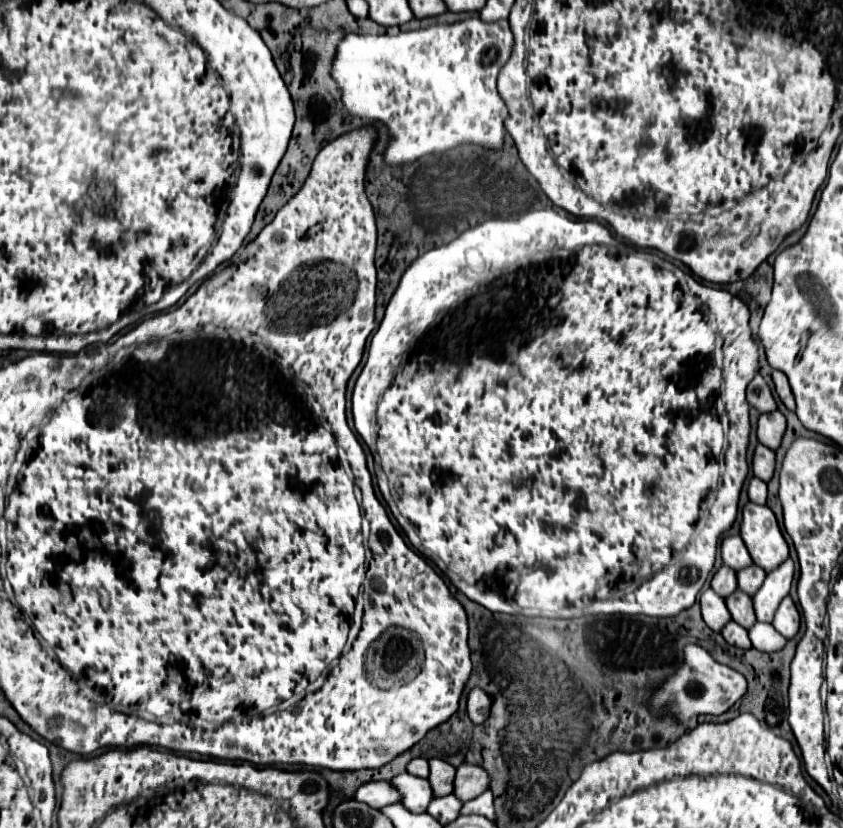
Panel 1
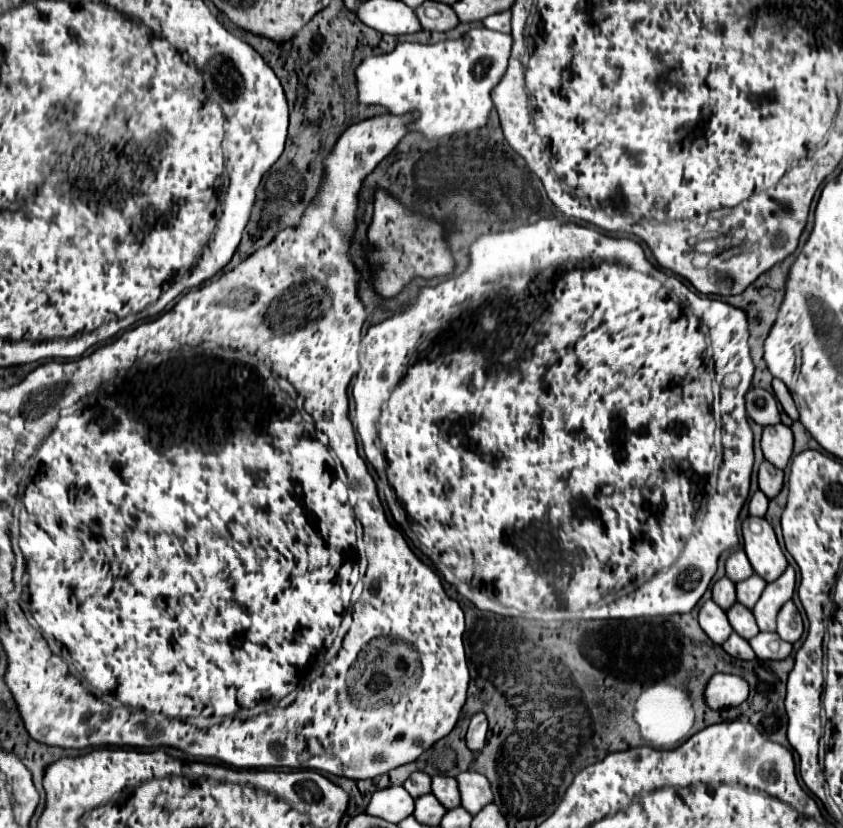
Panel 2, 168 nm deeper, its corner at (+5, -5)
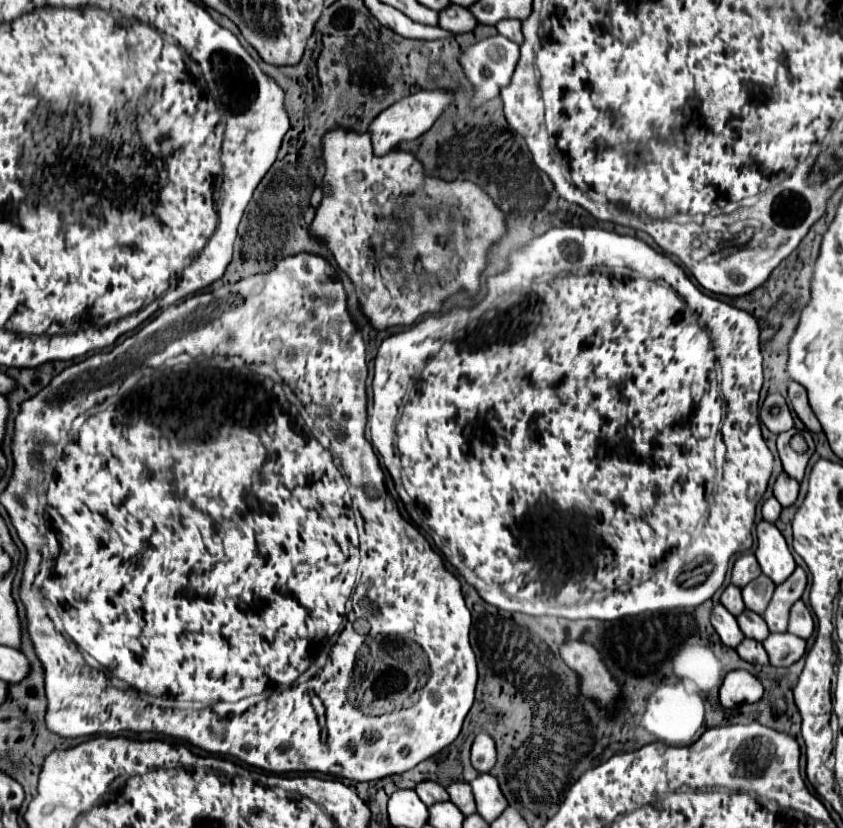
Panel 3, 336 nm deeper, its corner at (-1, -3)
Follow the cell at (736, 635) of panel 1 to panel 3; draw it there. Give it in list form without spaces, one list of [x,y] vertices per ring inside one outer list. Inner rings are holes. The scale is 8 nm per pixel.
[[[743,639],[743,641],[735,647],[735,651],[739,653],[741,659],[745,659],[745,661],[749,661],[749,663],[759,663],[759,665],[767,665],[767,663],[769,663],[763,645],[761,645],[759,641],[755,641],[755,639]]]

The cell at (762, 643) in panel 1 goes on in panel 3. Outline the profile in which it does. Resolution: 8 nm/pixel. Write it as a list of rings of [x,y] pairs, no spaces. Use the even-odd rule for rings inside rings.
[[[771,633],[763,641],[763,647],[769,655],[771,665],[775,667],[789,667],[805,653],[805,641],[791,633]]]

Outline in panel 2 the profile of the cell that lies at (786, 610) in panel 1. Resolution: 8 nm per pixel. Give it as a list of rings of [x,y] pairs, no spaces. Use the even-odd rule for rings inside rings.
[[[787,601],[777,617],[777,633],[783,641],[795,643],[803,635],[803,619],[793,601]]]

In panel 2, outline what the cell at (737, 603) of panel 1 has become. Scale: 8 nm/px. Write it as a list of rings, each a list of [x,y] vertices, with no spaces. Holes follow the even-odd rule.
[[[735,603],[727,611],[727,617],[729,617],[729,623],[735,629],[735,633],[739,633],[743,639],[751,639],[751,637],[755,637],[759,633],[759,627],[755,623],[753,613],[747,607],[743,607],[741,603]]]

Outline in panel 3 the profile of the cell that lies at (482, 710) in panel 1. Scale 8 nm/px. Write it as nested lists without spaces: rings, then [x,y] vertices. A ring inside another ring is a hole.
[[[481,731],[473,741],[471,765],[479,773],[489,773],[491,765],[495,765],[495,743],[487,731]]]

